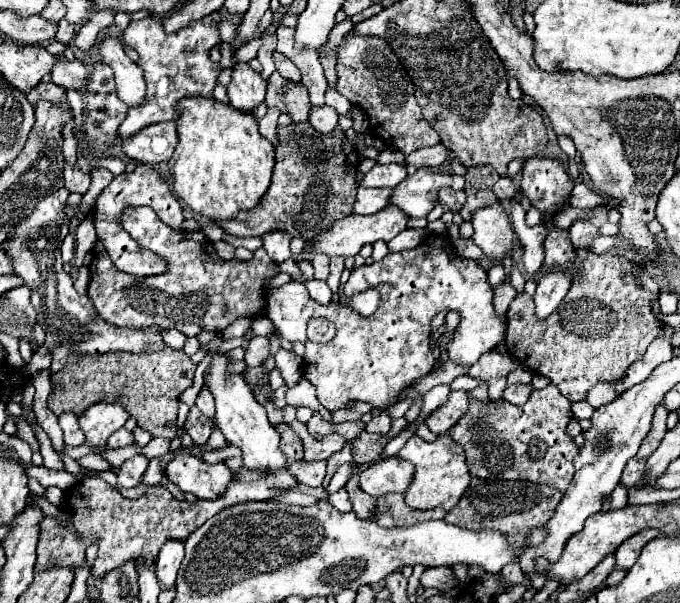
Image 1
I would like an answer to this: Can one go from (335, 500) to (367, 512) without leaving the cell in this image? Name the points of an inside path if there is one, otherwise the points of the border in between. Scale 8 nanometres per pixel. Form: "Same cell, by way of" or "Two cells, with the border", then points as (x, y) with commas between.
Two cells, with the border (345, 486), (347, 493), (349, 493), (349, 499), (352, 505), (352, 510)

